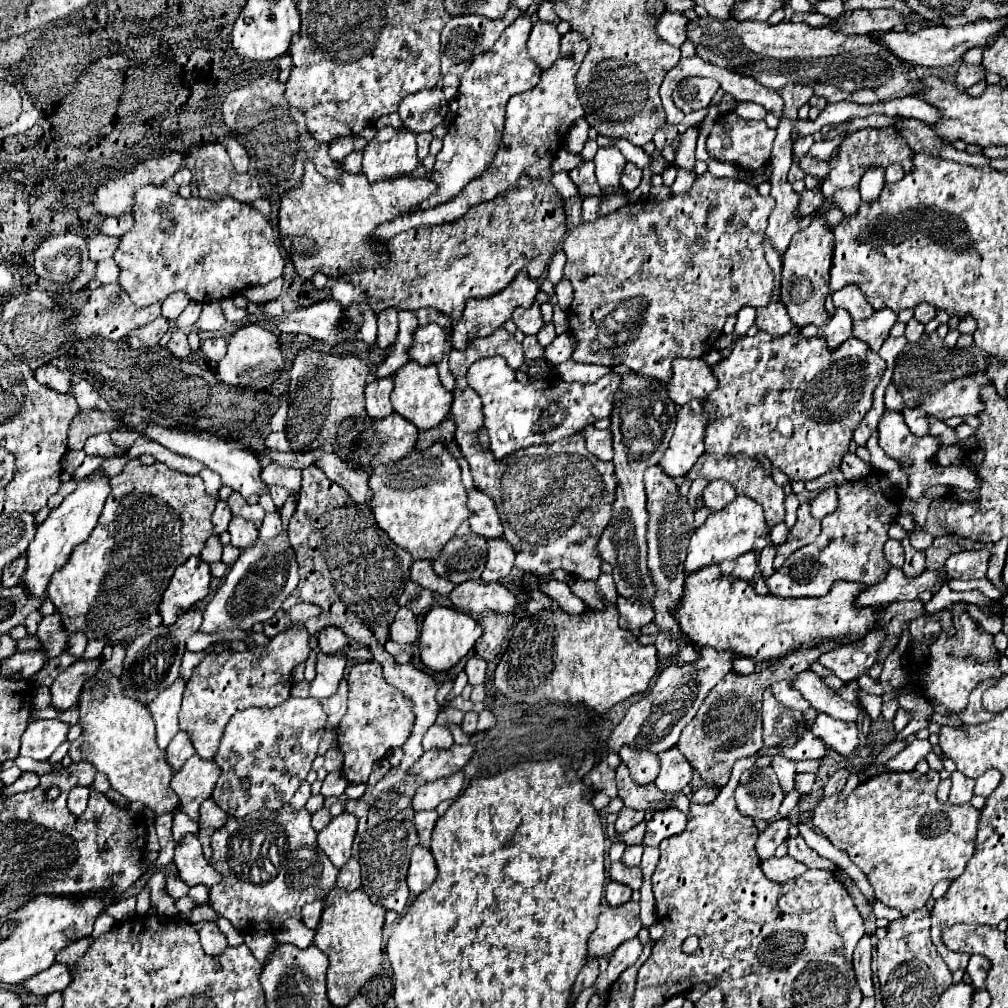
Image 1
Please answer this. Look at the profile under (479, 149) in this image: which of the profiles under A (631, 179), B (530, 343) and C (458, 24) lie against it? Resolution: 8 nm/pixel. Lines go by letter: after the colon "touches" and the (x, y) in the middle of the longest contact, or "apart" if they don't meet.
A: apart
B: apart
C: touches (488, 49)

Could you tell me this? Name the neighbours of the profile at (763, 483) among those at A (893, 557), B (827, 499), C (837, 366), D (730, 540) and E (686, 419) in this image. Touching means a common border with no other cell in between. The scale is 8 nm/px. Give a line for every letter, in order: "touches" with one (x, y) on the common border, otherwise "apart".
A: apart
B: apart
C: touches (730, 455)
D: touches (759, 505)
E: touches (693, 464)

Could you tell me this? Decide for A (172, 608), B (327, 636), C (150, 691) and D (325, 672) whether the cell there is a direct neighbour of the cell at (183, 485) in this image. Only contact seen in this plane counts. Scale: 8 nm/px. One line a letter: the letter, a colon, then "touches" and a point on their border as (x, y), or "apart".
A: touches (171, 578)
B: apart
C: touches (137, 634)
D: apart

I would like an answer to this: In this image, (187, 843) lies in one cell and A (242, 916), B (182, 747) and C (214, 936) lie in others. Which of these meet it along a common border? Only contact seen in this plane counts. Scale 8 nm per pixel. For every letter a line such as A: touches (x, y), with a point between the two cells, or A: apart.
A: touches (217, 871)
B: apart
C: apart

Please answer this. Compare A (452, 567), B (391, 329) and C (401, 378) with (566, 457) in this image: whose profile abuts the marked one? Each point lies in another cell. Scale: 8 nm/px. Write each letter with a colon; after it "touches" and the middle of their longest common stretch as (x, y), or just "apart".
A: apart
B: apart
C: touches (451, 404)

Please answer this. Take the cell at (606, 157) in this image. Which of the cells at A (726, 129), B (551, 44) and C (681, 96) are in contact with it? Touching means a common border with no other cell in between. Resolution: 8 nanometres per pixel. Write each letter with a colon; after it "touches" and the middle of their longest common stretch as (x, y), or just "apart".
A: apart
B: apart
C: apart

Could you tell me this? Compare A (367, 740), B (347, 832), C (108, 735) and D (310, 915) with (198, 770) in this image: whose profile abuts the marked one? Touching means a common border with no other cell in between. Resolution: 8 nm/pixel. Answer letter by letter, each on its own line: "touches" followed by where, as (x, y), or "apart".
A: apart
B: apart
C: touches (174, 791)
D: apart

